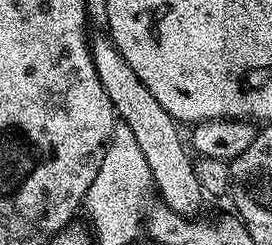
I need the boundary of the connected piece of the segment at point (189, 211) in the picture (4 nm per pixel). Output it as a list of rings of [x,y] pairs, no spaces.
[[[93,35],[90,47],[98,82],[102,82],[102,88],[106,90],[119,121],[128,125],[133,131],[134,138],[137,139],[138,146],[145,155],[146,164],[150,167],[153,187],[157,194],[159,192],[159,199],[176,213],[189,218],[199,215],[206,196],[195,174],[195,163],[187,150],[185,141],[184,144],[182,142],[179,132],[181,129],[177,121],[159,105],[157,98],[142,82],[142,78],[138,78],[138,74],[130,70],[126,58],[122,58],[122,54],[109,35]]]

